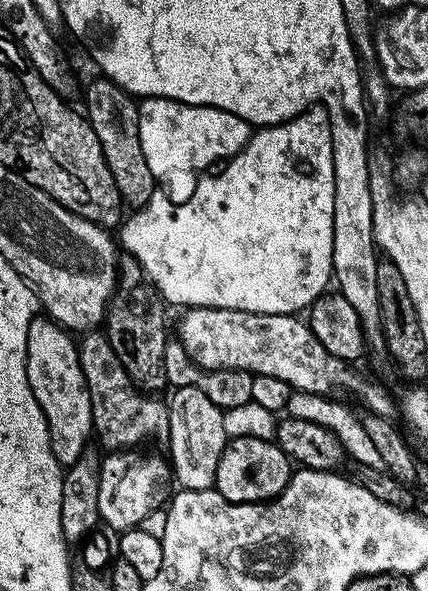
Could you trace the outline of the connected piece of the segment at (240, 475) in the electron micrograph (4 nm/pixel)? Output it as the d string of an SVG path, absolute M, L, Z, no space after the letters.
M230 438L219 458L215 489L229 502L268 502L289 484L291 460L268 438Z

